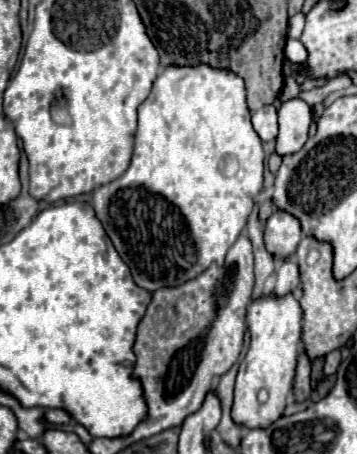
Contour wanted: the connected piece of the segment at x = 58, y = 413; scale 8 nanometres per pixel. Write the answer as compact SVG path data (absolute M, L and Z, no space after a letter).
M46 410L44 420L48 424L66 424L70 420L70 416L64 410Z

